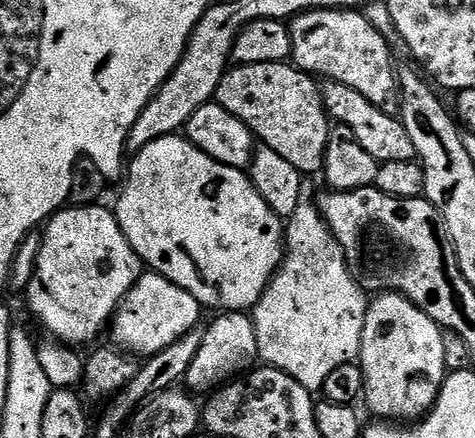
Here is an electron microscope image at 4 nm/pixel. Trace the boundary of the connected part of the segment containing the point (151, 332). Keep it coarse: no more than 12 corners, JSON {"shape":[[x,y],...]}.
{"shape":[[142,272],[111,322],[112,344],[151,358],[198,328],[201,304]]}

